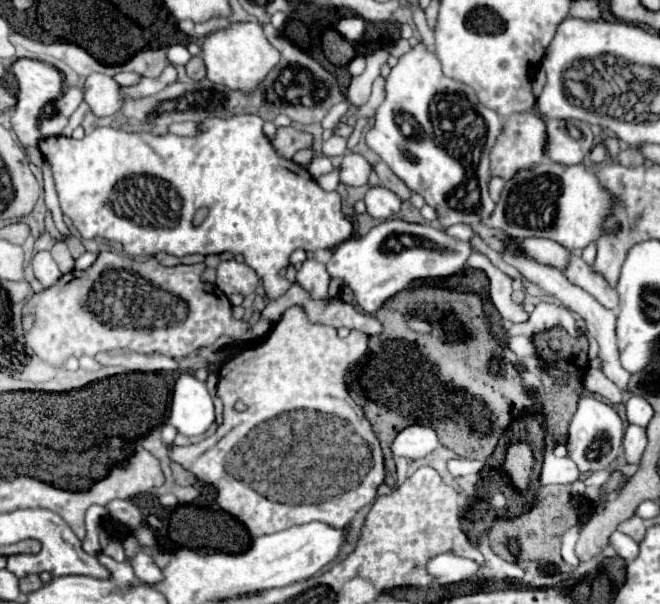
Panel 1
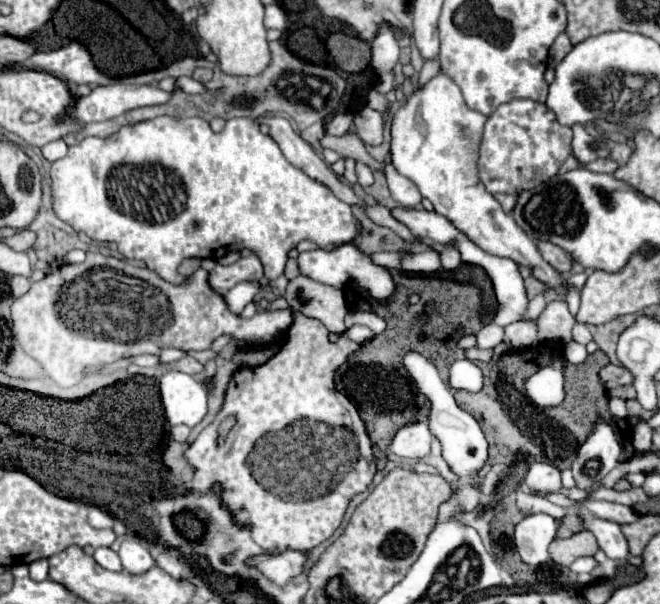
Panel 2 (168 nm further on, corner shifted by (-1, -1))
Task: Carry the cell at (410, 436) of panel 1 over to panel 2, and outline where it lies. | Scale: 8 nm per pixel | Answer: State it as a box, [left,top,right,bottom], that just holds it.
[390,422,432,458]

